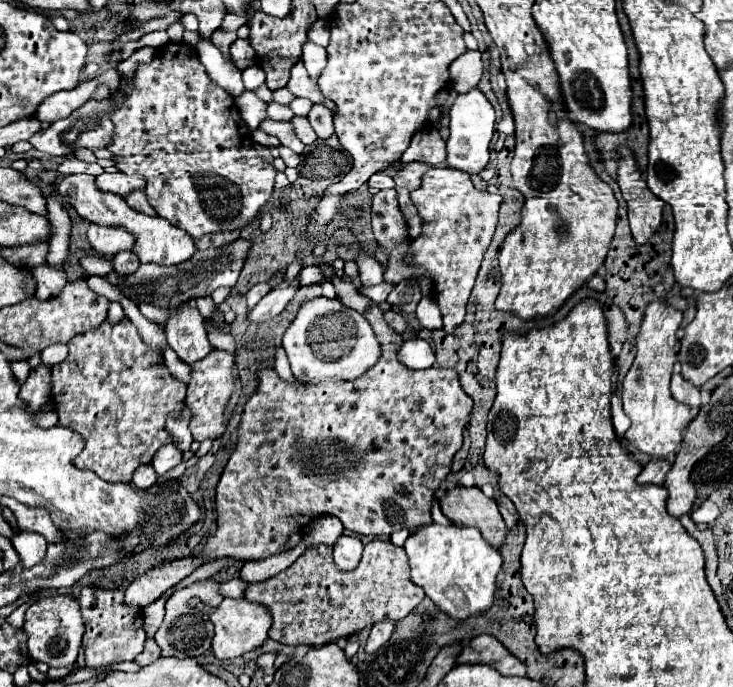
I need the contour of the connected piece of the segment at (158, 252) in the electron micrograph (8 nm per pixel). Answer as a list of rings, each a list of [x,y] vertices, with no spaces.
[[[44,169],[38,173],[38,177],[42,179],[44,185],[52,185],[54,189],[58,189],[58,193],[76,209],[76,213],[90,221],[90,223],[98,223],[98,225],[116,225],[116,227],[124,227],[128,229],[134,237],[136,237],[136,245],[134,245],[134,253],[138,255],[140,263],[156,263],[156,265],[178,265],[182,261],[188,261],[196,247],[194,247],[194,239],[188,237],[186,231],[178,229],[176,225],[172,225],[170,221],[162,219],[162,217],[148,217],[142,215],[134,209],[130,209],[124,201],[124,197],[120,195],[112,195],[112,193],[104,193],[94,185],[94,175],[88,173],[76,173],[76,175],[64,175],[60,171],[52,171],[52,169]]]

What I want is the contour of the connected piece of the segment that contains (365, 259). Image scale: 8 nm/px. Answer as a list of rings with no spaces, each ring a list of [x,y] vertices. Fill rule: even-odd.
[[[360,253],[356,263],[358,263],[359,267],[360,281],[362,281],[364,287],[378,285],[378,283],[384,281],[384,269],[382,269],[382,265],[374,257],[370,257],[366,253]]]

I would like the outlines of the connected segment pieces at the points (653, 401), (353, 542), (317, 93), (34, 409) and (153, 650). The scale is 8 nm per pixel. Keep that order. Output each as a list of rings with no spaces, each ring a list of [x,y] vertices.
[[[666,299],[652,301],[644,311],[642,325],[638,331],[636,339],[638,355],[628,375],[624,377],[624,391],[622,391],[624,413],[632,421],[630,429],[626,431],[626,439],[634,441],[636,447],[642,453],[648,453],[650,457],[664,457],[666,453],[676,451],[678,445],[682,443],[684,429],[692,421],[690,407],[678,403],[670,395],[670,377],[678,353],[676,331],[680,323],[682,323],[682,311],[670,307]]]
[[[342,535],[338,539],[338,543],[334,545],[334,563],[338,565],[338,569],[342,569],[342,571],[348,569],[350,571],[360,563],[362,549],[364,549],[364,545],[358,537]]]
[[[298,61],[298,63],[294,65],[294,69],[292,69],[292,77],[290,77],[290,81],[288,81],[288,89],[290,89],[296,97],[306,97],[306,99],[310,99],[312,103],[320,103],[320,105],[324,105],[324,107],[328,107],[328,109],[334,109],[334,103],[332,103],[330,99],[326,99],[326,97],[322,95],[322,91],[318,89],[318,83],[314,83],[314,81],[310,79],[310,75],[308,75],[308,71],[304,69],[304,63],[302,63],[302,61]]]
[[[38,367],[30,373],[26,383],[20,387],[20,397],[28,407],[28,413],[38,413],[42,405],[50,399],[50,369]]]
[[[146,639],[146,643],[144,643],[144,651],[134,659],[138,665],[150,665],[154,659],[158,659],[160,657],[160,649],[158,649],[158,645],[156,645],[156,641],[154,639]]]

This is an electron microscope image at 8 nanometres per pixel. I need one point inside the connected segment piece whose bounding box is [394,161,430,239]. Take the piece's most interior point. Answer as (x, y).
(408, 178)

